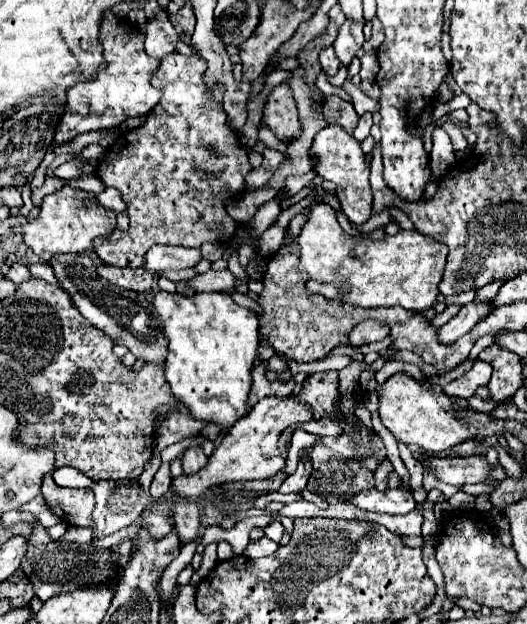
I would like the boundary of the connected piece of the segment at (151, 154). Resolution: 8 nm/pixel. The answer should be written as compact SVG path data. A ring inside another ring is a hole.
M172 52L172 54L164 56L164 58L160 60L160 66L156 68L154 76L152 76L152 86L156 86L158 90L162 90L160 102L150 110L150 114L146 116L146 122L144 122L142 126L138 126L138 128L134 128L134 130L130 130L130 132L120 134L118 140L116 140L116 144L104 154L102 162L98 164L98 176L100 176L100 180L102 180L106 186L112 186L112 188L116 188L116 190L120 192L120 196L122 196L126 208L128 208L128 210L126 210L126 212L128 212L128 218L130 218L128 230L124 232L124 236L122 236L118 242L111 244L108 237L95 238L94 252L102 258L104 264L112 264L112 266L120 266L120 268L138 268L138 266L144 266L144 260L146 260L144 256L146 256L146 252L148 252L154 244L172 244L172 246L192 246L192 248L198 248L198 246L202 246L204 242L222 242L222 244L226 244L226 242L230 242L230 238L234 236L236 224L234 224L234 220L226 214L226 200L230 200L230 198L234 198L234 196L238 196L238 194L244 192L244 186L246 186L246 180L244 180L244 178L246 178L246 174L250 172L250 164L248 164L248 154L246 154L244 148L240 146L236 132L234 132L232 128L226 126L226 114L220 110L220 104L214 102L214 100L210 100L212 96L204 94L202 74L204 74L204 60L196 58L194 54L182 56L182 54L178 54L178 52ZM208 144L212 144L212 146L220 152L220 158L210 156Z

